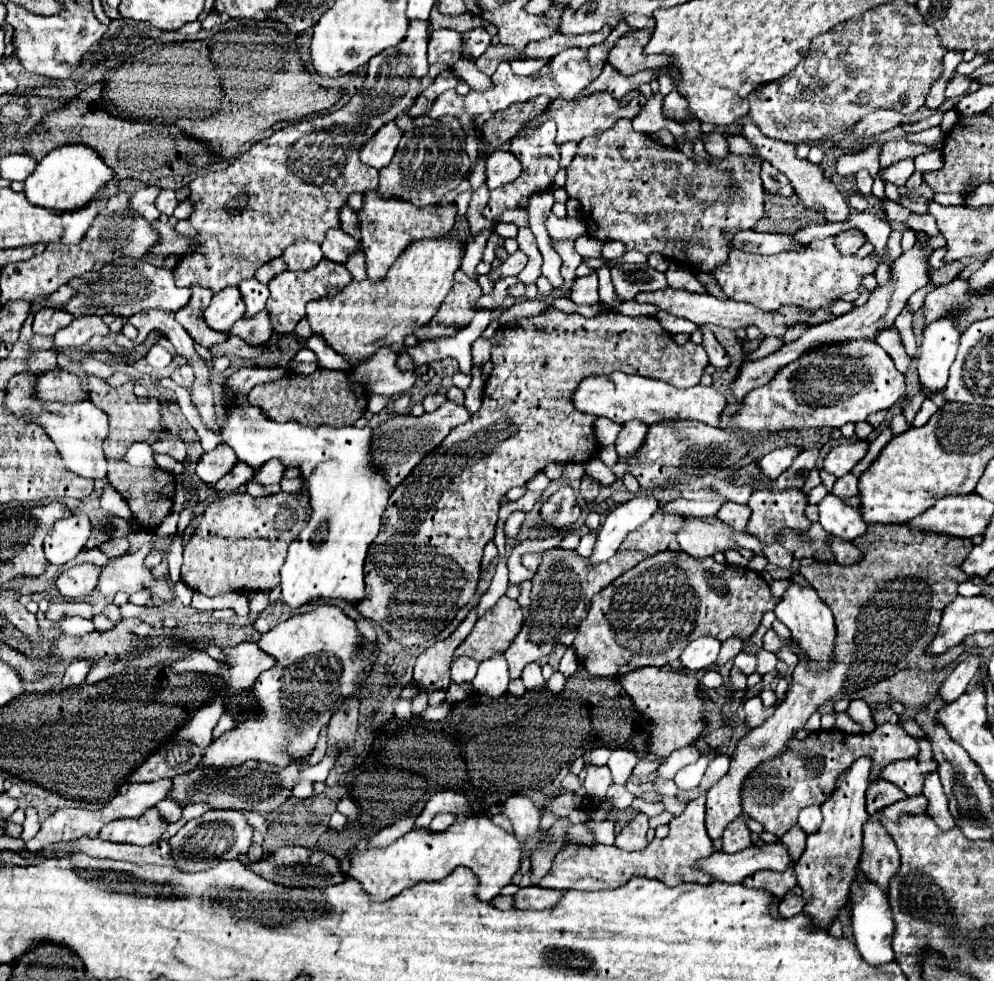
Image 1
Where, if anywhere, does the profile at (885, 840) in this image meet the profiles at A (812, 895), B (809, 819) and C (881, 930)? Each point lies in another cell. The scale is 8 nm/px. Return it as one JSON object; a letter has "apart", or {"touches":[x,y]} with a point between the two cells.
{"A":{"touches":[861,841]},"B":"apart","C":{"touches":[873,879]}}

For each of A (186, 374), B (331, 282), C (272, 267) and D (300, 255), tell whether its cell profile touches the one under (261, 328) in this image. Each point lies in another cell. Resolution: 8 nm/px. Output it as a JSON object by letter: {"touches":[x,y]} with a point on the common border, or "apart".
{"A":"apart","B":{"touches":[269,320]},"C":"apart","D":"apart"}

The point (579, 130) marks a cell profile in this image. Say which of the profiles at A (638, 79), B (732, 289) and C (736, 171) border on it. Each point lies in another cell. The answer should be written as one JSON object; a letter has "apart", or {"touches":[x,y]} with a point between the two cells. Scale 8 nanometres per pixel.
{"A":{"touches":[607,91]},"B":"apart","C":{"touches":[605,130]}}

